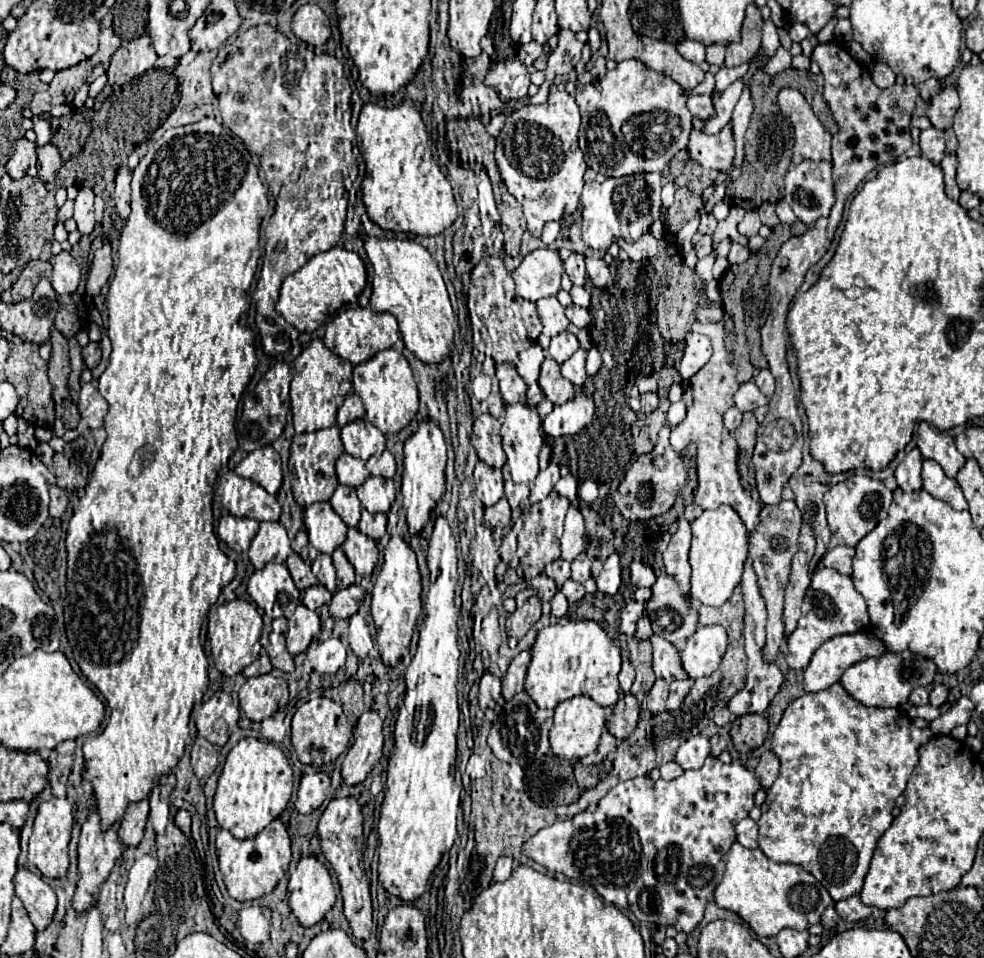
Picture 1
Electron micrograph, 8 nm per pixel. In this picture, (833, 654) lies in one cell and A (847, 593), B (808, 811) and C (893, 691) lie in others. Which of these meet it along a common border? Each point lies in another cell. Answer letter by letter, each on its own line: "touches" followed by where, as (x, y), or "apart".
A: touches (829, 639)
B: touches (822, 690)
C: touches (860, 661)

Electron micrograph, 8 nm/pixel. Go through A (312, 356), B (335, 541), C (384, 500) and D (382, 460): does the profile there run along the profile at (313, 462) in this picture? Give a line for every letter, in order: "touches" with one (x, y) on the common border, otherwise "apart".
A: touches (316, 430)
B: touches (315, 501)
C: apart
D: apart

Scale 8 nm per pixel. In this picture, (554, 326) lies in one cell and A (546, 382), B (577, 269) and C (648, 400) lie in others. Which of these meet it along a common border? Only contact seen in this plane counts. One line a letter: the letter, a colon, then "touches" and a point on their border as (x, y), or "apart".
A: apart
B: apart
C: apart

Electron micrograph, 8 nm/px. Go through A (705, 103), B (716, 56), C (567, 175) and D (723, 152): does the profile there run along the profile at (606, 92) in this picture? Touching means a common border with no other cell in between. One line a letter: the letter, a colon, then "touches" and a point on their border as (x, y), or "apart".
A: touches (688, 108)
B: apart
C: touches (578, 129)
D: touches (688, 138)

